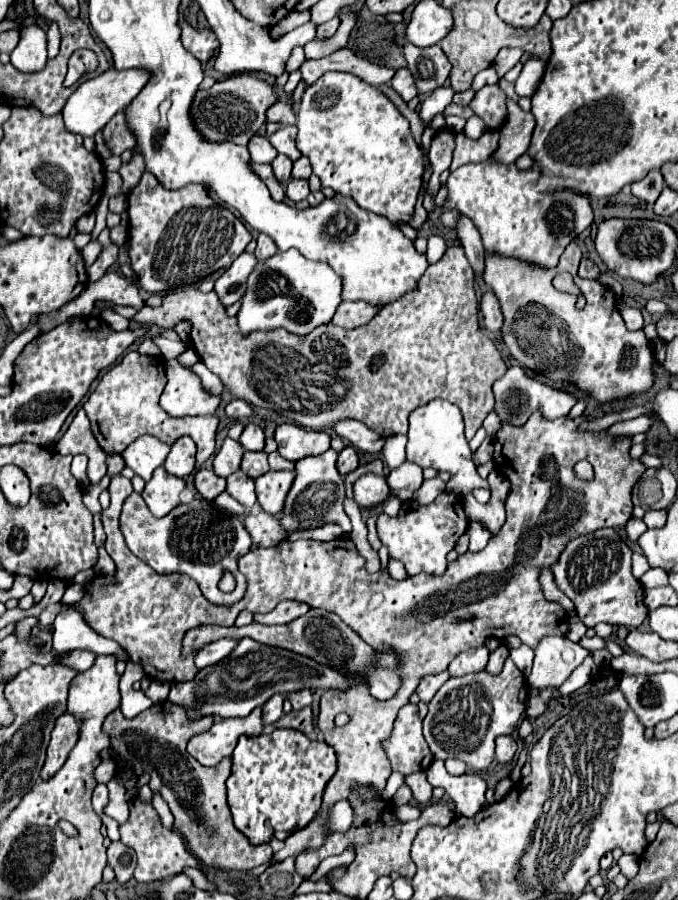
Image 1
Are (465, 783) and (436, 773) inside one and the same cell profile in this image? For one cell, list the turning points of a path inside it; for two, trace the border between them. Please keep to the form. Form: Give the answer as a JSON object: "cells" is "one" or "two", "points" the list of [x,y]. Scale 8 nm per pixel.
{"cells":"one","points":[[451,780]]}

